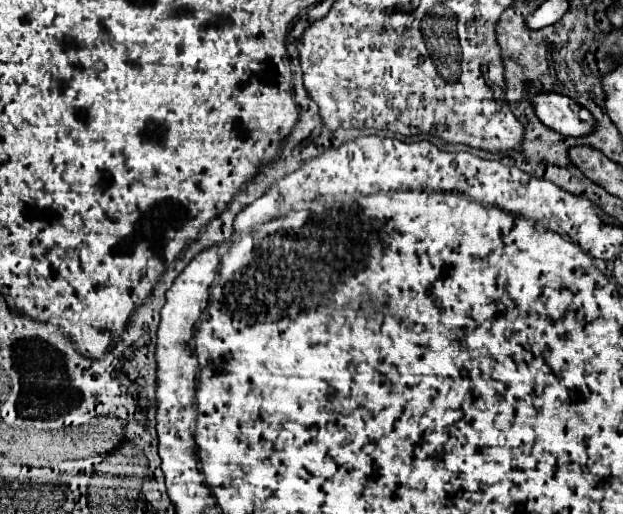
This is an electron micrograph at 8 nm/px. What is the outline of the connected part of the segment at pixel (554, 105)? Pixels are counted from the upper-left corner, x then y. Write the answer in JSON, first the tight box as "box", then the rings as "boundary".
{"box":[531,93,595,137],"boundary":[[[539,93],[531,103],[541,123],[565,137],[583,137],[595,131],[595,117],[567,95]]]}

